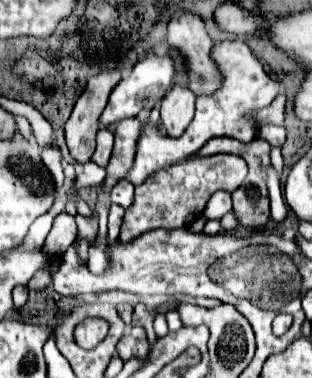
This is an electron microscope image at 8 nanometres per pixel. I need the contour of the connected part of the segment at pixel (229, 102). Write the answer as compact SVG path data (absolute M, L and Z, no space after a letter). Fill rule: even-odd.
M224 40L220 44L214 44L212 48L212 60L220 70L222 86L210 94L210 96L198 96L196 98L196 116L186 128L186 132L178 138L172 138L164 134L164 128L152 122L146 122L140 130L140 138L136 144L134 164L124 176L134 186L140 186L150 178L154 172L168 168L172 164L178 164L190 156L194 156L210 138L216 136L230 136L240 142L252 142L256 138L256 124L252 122L252 116L268 106L280 92L280 86L266 76L262 70L262 64L254 58L248 44L242 40Z

